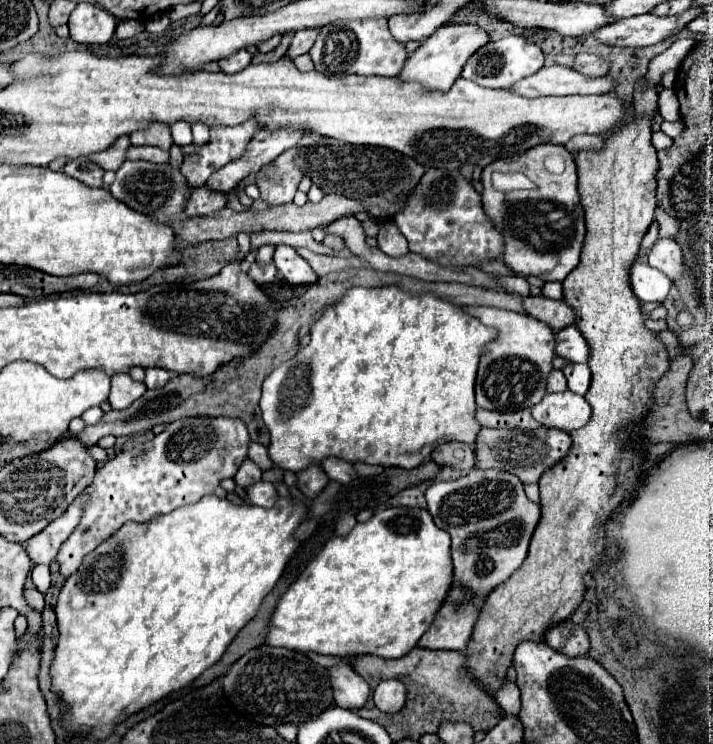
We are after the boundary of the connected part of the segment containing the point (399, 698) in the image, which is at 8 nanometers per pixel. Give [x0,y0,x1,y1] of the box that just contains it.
[374,680,406,712]

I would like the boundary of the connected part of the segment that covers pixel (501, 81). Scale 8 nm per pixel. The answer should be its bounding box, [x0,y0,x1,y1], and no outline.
[462,36,544,88]

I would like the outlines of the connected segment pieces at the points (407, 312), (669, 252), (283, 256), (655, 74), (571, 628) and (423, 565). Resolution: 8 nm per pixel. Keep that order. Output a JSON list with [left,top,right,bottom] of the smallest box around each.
[[262,286,498,472],[646,238,684,278],[274,246,318,284],[646,40,694,86],[544,620,590,656],[266,508,452,658]]

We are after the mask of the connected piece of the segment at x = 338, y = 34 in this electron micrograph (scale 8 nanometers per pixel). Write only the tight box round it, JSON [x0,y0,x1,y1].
[310,18,408,76]

